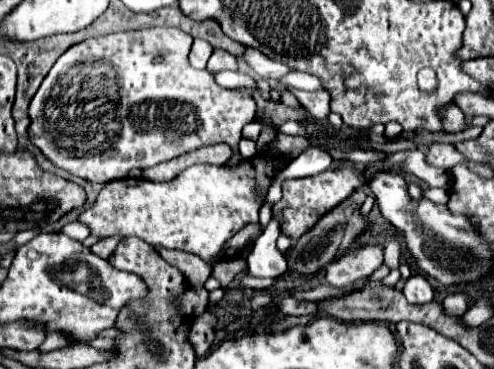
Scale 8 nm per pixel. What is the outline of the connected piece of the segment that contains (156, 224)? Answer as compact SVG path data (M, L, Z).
M279 132L275 142L277 156L251 158L239 162L239 166L213 166L195 164L183 170L171 182L151 182L143 178L121 178L103 186L97 202L79 214L79 220L91 226L91 234L105 236L137 236L151 246L177 248L201 256L205 262L215 262L225 242L247 224L259 222L261 198L259 192L267 192L279 158L287 152L297 156L309 146L301 136L287 136Z

